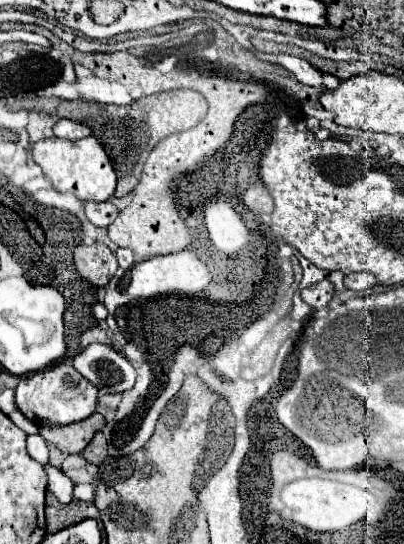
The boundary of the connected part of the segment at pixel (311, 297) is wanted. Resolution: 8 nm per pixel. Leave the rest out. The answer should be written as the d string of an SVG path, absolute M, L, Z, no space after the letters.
M324 279L324 281L318 281L318 283L302 289L300 295L302 295L302 299L304 299L310 307L320 309L320 307L326 307L328 301L332 299L332 295L334 295L334 285Z

